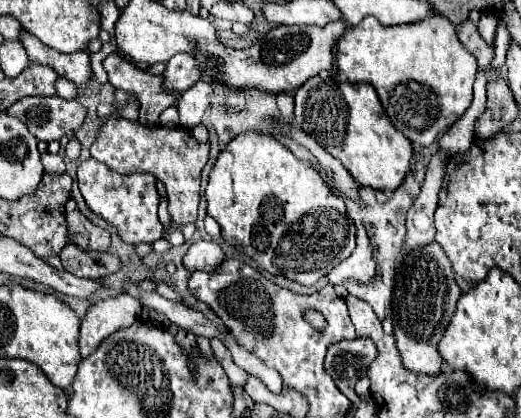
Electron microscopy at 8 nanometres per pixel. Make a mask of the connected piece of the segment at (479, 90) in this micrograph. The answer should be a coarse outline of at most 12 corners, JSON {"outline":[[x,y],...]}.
{"outline":[[478,71],[474,101],[440,137],[452,155],[468,151],[486,109],[486,77]]}

